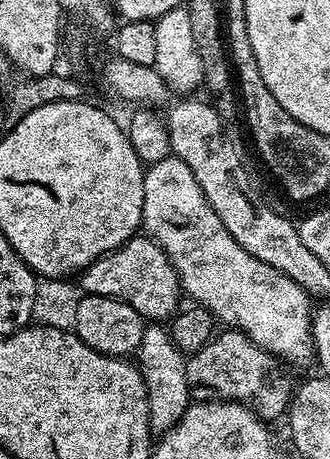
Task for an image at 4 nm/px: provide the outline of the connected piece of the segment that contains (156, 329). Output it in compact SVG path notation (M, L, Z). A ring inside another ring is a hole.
M146 324L141 345L137 348L135 354L135 361L140 368L147 387L147 395L149 396L149 428L154 434L164 435L168 433L170 427L190 407L191 390L187 383L186 360L186 354L181 353L179 347L175 347L172 332L164 324Z

